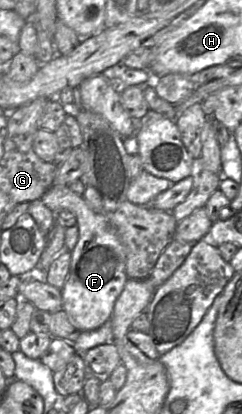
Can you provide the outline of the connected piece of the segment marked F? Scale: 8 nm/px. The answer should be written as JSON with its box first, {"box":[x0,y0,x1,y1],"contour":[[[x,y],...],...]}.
{"box":[40,185,128,332],"contour":[[[52,185],[40,200],[54,213],[69,210],[75,214],[78,241],[71,251],[69,274],[61,289],[63,310],[80,332],[98,329],[111,320],[115,302],[128,280],[126,250],[106,213],[95,213],[66,185]]]}

